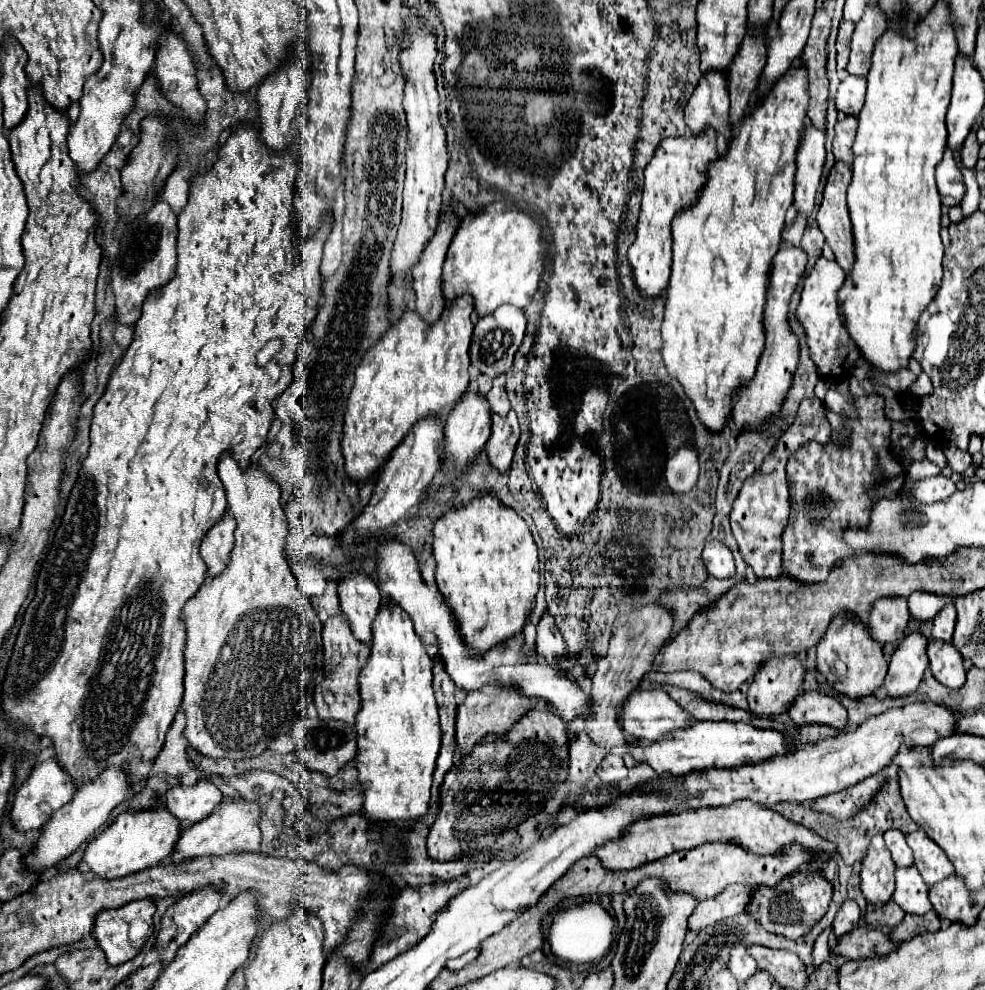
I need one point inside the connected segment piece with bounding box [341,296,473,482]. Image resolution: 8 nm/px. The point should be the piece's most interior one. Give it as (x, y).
(415, 371)

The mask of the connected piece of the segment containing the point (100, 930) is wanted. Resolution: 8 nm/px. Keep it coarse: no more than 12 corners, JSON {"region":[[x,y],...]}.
{"region":[[155,902],[97,914],[93,936],[113,966],[153,934]]}

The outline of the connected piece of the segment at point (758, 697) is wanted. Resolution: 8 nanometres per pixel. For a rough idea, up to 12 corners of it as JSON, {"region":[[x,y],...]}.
{"region":[[773,654],[755,672],[749,708],[781,714],[803,690],[801,658]]}

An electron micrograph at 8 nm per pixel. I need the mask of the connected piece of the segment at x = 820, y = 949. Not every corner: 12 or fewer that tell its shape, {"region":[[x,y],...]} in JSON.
{"region":[[825,928],[815,940],[813,968],[829,956],[829,934]]}

